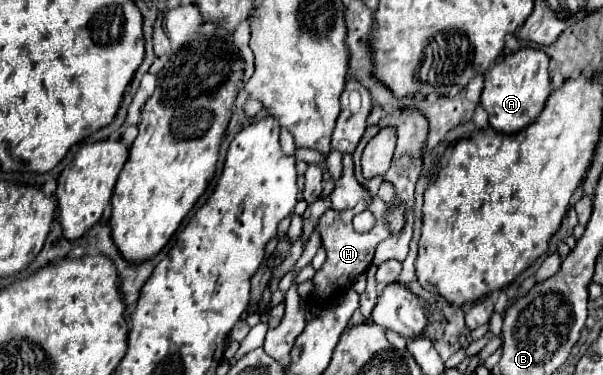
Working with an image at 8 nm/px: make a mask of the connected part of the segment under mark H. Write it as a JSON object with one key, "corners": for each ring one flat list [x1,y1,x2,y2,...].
{"corners":[[372,194,372,204,370,204,370,210,372,214,376,216,376,226,368,232,368,234,354,234,354,228,352,228,352,216,356,216,358,212,362,212,364,208,368,208,366,204,358,204,356,208,352,210,328,210,316,224,316,232,320,234,322,238,322,248,326,250,328,258,324,262,324,266,316,272,316,276,312,278,314,282,314,288,312,288,312,294,310,294,310,302,312,306,316,308,324,308,332,302,336,302,336,298,340,298,340,294,344,294,346,290,350,290,350,286,354,284,354,280,364,274,374,258,374,250,376,246,388,238,388,226,384,226,384,218,380,214,380,202,378,202,378,196]]}

